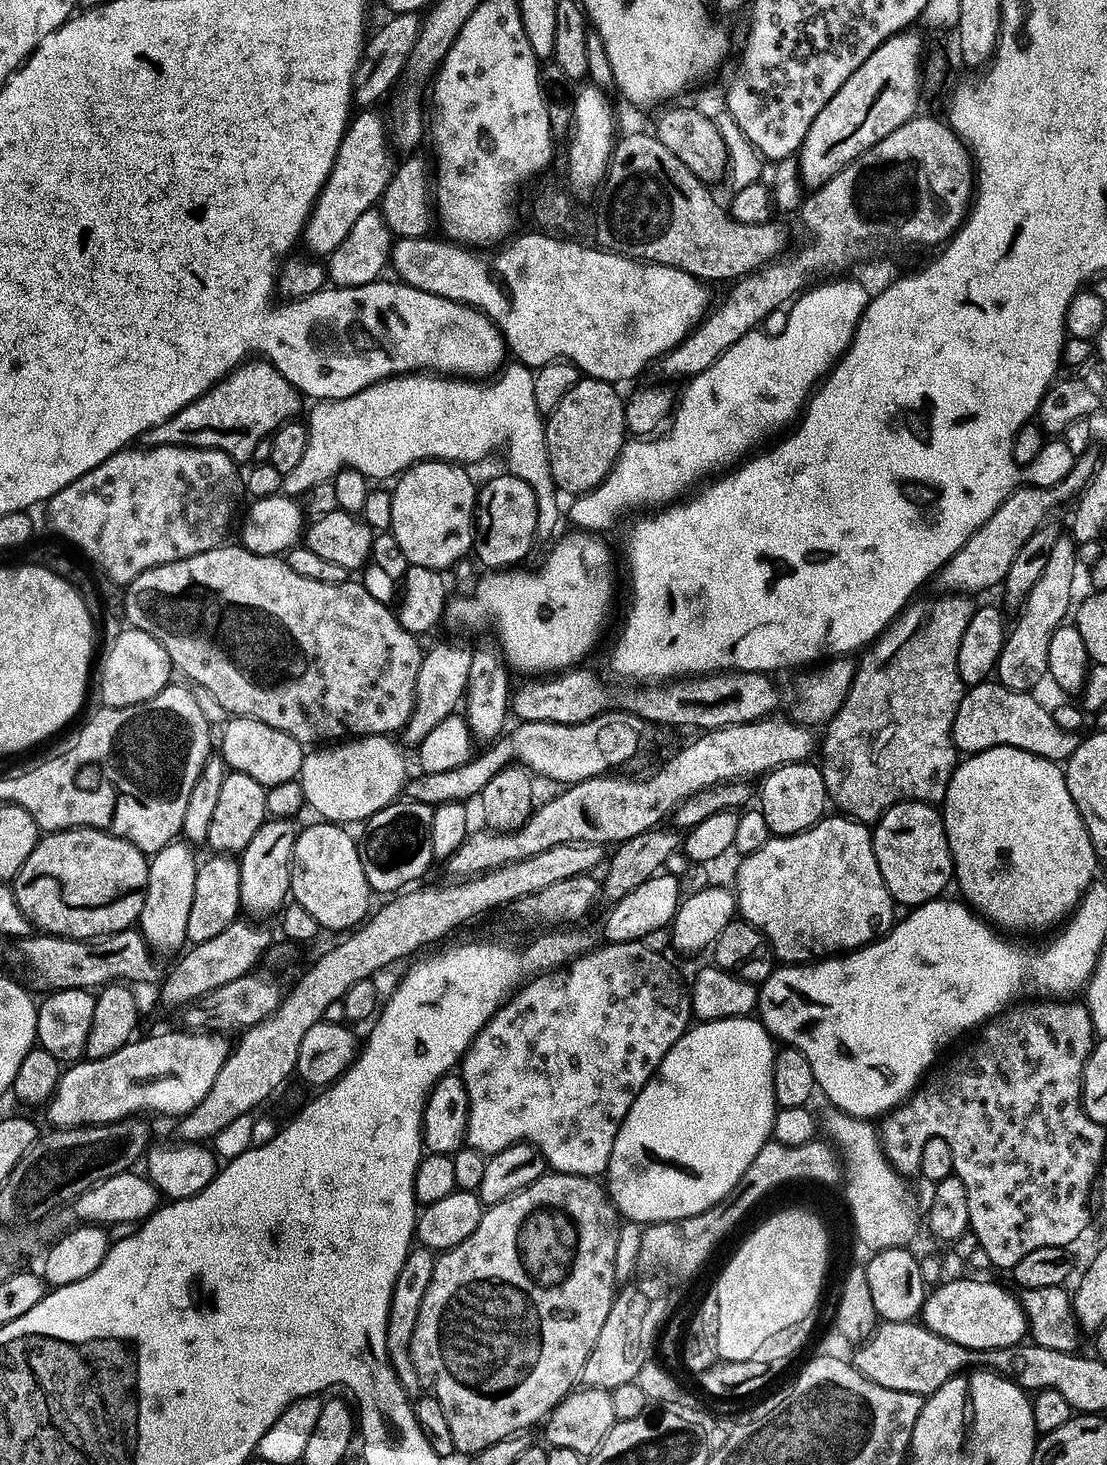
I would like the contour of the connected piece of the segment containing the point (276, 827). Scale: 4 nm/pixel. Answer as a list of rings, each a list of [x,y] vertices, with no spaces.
[[[272,818],[255,834],[250,846],[241,853],[240,904],[241,909],[254,920],[263,920],[274,912],[279,913],[291,893],[292,858],[296,840],[300,833],[293,819]]]

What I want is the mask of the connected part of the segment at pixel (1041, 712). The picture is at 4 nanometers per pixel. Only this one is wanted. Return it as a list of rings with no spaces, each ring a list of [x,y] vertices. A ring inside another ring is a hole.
[[[992,680],[971,687],[959,704],[952,727],[957,751],[969,756],[1008,747],[1022,749],[1052,763],[1065,763],[1077,752],[1081,737],[1060,728],[1055,722],[1053,711],[1042,706],[1034,696],[1027,692],[1012,691]]]

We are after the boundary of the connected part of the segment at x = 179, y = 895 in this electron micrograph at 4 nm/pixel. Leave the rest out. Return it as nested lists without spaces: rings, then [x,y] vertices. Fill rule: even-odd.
[[[184,842],[166,846],[166,850],[151,857],[149,884],[146,889],[146,911],[151,915],[151,935],[147,938],[147,942],[157,953],[185,947],[190,926],[190,910],[194,906],[194,890],[197,889],[198,872],[198,859],[196,860],[195,854],[184,845]]]

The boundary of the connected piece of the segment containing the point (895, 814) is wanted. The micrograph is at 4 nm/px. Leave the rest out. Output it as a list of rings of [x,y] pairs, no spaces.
[[[896,804],[880,817],[874,828],[872,838],[874,854],[878,858],[878,866],[882,870],[882,878],[890,890],[897,905],[908,904],[909,909],[919,908],[932,900],[941,899],[944,892],[954,880],[954,865],[952,851],[948,845],[948,835],[944,829],[943,815],[930,804]]]

